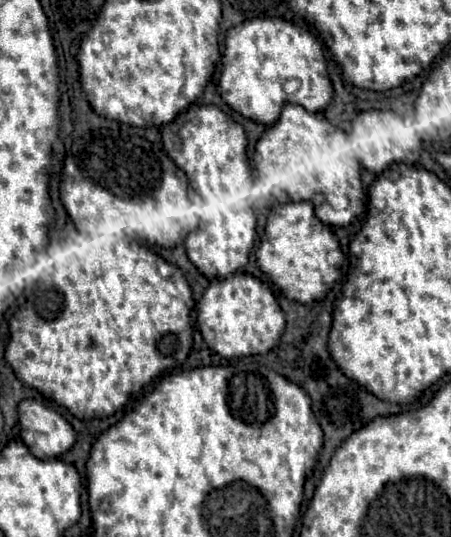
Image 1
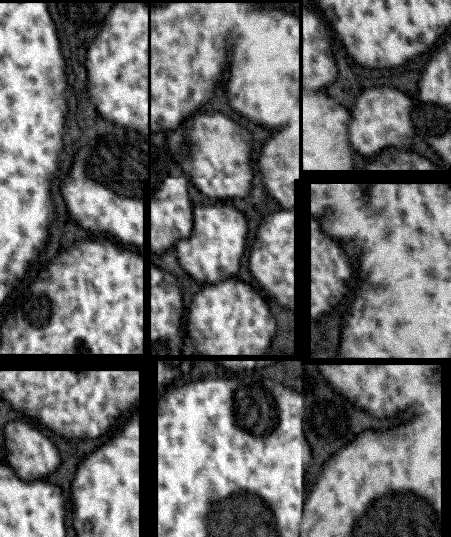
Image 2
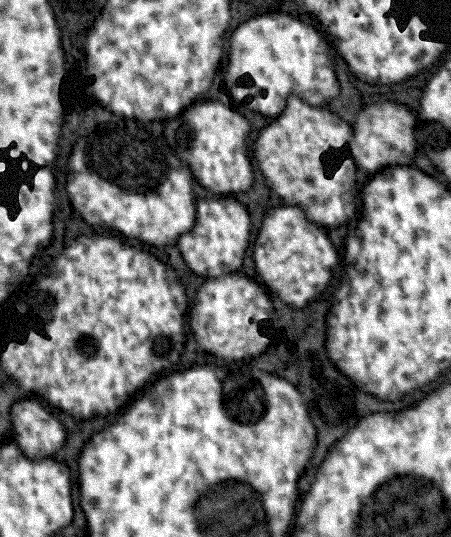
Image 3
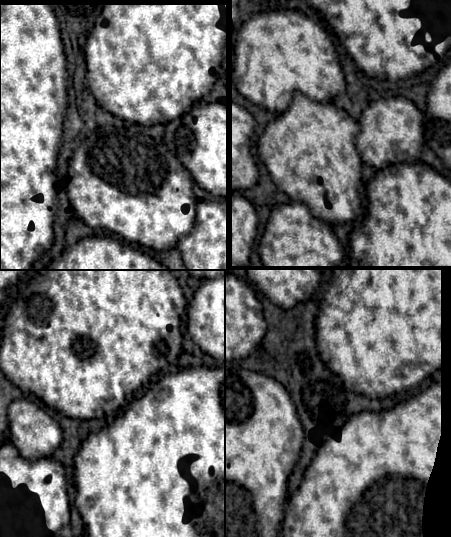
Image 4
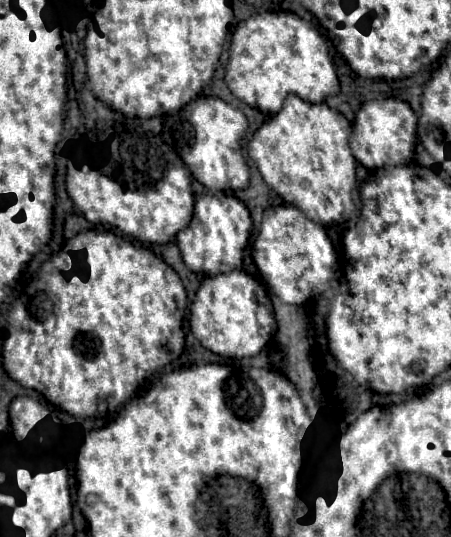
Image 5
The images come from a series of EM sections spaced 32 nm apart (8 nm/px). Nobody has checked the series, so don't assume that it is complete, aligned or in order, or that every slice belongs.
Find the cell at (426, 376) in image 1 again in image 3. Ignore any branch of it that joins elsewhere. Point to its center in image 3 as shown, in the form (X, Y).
(426, 277)

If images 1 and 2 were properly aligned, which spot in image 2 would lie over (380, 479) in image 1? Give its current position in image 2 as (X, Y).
(367, 497)

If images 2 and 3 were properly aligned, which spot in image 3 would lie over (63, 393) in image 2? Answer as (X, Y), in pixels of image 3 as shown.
(71, 373)

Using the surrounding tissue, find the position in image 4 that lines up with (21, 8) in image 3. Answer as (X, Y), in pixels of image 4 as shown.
(22, 12)

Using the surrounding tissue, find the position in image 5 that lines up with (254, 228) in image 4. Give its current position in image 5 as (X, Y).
(248, 231)

